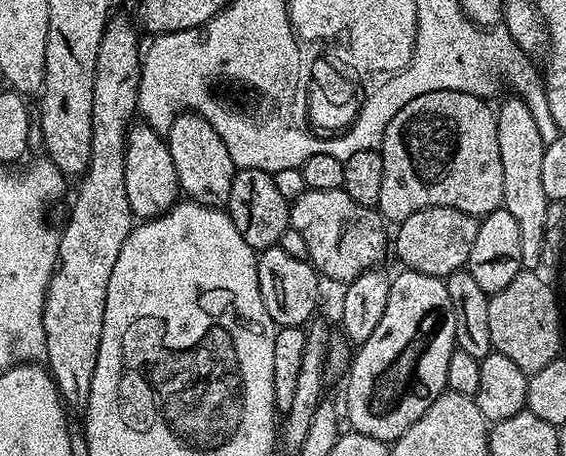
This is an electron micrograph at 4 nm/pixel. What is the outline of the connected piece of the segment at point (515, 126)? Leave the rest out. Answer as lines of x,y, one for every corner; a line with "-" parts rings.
510,96
497,106
499,131
497,144
501,148
501,176
505,176
503,185
502,209
517,220
517,229
523,241
523,264
527,268
540,265
545,240
545,216
549,199
545,196
545,188
541,185
541,160
543,159
543,141
541,132
537,132
537,120
533,120
533,112
524,104
522,98

